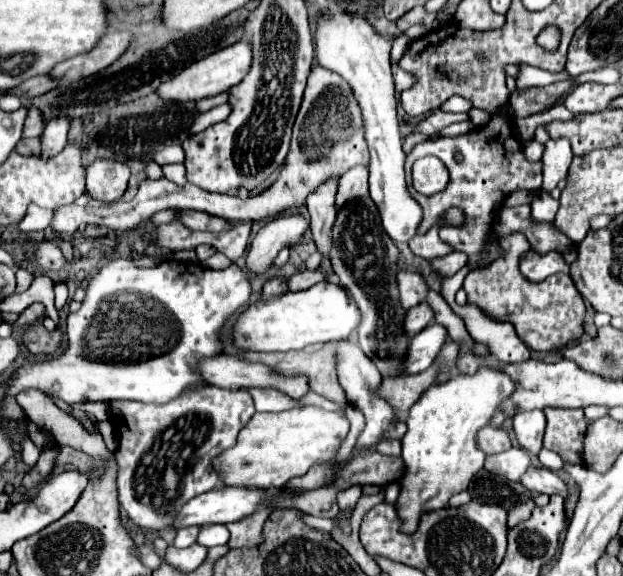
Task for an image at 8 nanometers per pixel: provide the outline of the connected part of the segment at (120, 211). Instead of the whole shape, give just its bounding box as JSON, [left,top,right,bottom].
[51,65,369,235]

